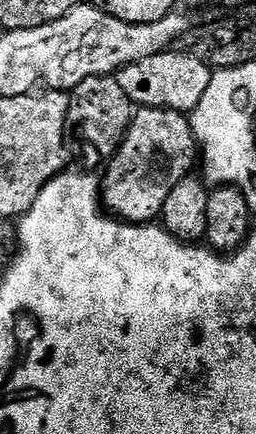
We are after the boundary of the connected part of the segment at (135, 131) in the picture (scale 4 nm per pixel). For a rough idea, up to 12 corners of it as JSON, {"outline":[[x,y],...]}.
{"outline":[[146,104],[100,178],[105,213],[161,215],[196,166],[178,108]]}

